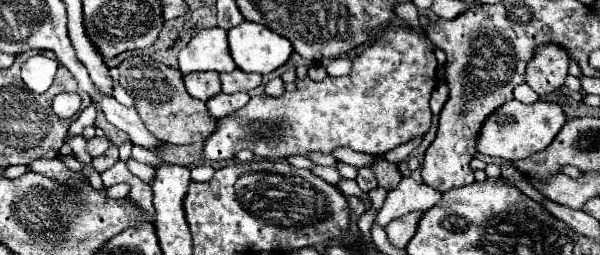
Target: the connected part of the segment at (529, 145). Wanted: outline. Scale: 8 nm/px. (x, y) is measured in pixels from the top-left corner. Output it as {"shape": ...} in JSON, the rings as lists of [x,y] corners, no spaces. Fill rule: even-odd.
{"shape":[[[509,100],[503,106],[499,106],[493,114],[487,116],[487,120],[481,124],[479,136],[477,136],[477,152],[505,158],[509,162],[517,158],[527,158],[535,152],[545,150],[561,126],[565,124],[565,112],[559,104],[555,102],[533,102],[533,104],[523,104],[517,100]]]}

